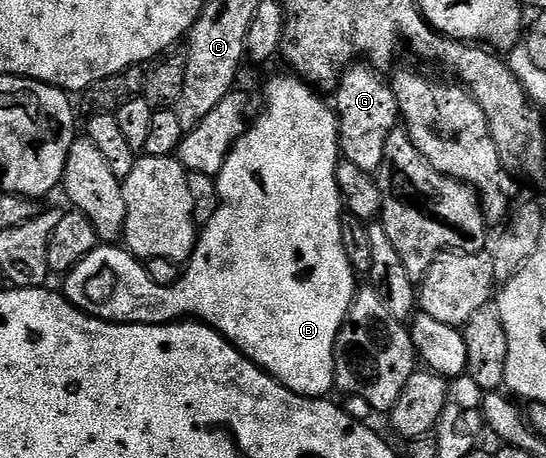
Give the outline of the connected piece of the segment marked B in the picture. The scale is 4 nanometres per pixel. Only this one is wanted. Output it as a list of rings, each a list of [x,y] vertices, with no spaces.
[[[287,76],[288,78],[272,78],[268,82],[268,87],[264,90],[264,111],[260,115],[255,115],[254,121],[245,129],[244,135],[238,139],[237,142],[232,145],[232,151],[226,156],[226,164],[222,166],[222,172],[216,175],[216,187],[220,193],[220,207],[214,212],[214,216],[206,225],[199,231],[198,241],[196,243],[196,250],[192,254],[192,257],[188,259],[186,265],[183,267],[180,278],[172,286],[159,286],[151,279],[148,274],[148,267],[141,259],[134,257],[134,255],[128,253],[127,249],[120,244],[100,244],[94,252],[90,252],[90,256],[86,256],[81,262],[71,270],[68,275],[63,279],[64,287],[62,287],[62,293],[71,306],[77,306],[79,310],[84,314],[88,314],[91,318],[101,318],[103,322],[133,322],[134,324],[142,324],[143,326],[167,326],[169,322],[179,322],[181,320],[199,320],[206,326],[211,326],[213,330],[218,331],[220,335],[225,338],[231,346],[236,347],[240,353],[251,358],[260,369],[265,370],[271,378],[275,378],[276,381],[281,382],[282,385],[290,392],[294,392],[298,396],[303,398],[324,398],[325,396],[333,393],[336,385],[336,338],[340,334],[340,330],[344,327],[344,321],[348,318],[348,313],[352,307],[352,301],[355,300],[358,293],[358,275],[353,270],[350,260],[346,260],[346,248],[342,248],[342,224],[340,223],[342,217],[342,199],[340,196],[340,189],[338,188],[338,180],[336,179],[336,169],[338,164],[342,161],[342,155],[340,152],[340,124],[336,116],[335,109],[331,105],[328,106],[319,98],[317,91],[313,87],[309,86],[307,82],[295,77]]]

